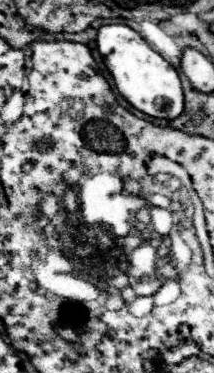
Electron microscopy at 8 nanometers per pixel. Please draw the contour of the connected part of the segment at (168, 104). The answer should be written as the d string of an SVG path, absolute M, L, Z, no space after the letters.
M104 25L98 31L96 43L120 95L132 107L156 119L176 119L184 111L184 93L176 69L162 55L158 55L134 29L128 25Z

